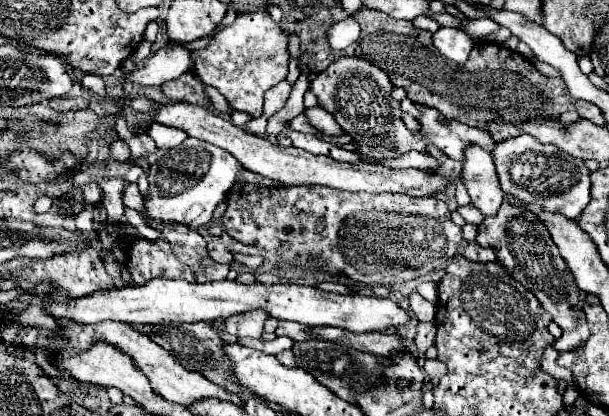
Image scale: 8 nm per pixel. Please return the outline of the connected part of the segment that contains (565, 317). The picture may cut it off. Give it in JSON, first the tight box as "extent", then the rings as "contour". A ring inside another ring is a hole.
{"extent":[475,200,589,352],"contour":[[[503,200],[497,216],[485,218],[479,226],[479,234],[475,236],[477,244],[497,250],[497,262],[509,272],[509,276],[523,284],[529,292],[533,292],[543,306],[545,312],[553,318],[553,322],[559,324],[563,330],[563,336],[553,344],[557,352],[567,352],[569,348],[577,348],[577,344],[585,342],[589,338],[589,328],[585,324],[585,292],[575,284],[573,274],[567,274],[567,264],[561,258],[557,246],[553,244],[549,232],[543,228],[541,220],[533,216],[533,212],[523,212],[523,208],[517,208]]]}

